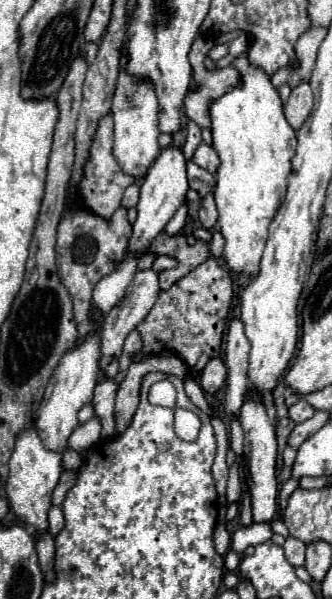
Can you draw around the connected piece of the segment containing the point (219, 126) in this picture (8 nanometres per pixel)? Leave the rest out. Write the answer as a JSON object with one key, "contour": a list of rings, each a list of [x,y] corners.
{"contour":[[[247,53],[235,57],[231,65],[239,73],[239,83],[215,99],[209,109],[213,149],[221,159],[213,195],[219,209],[217,227],[225,237],[223,259],[233,271],[255,275],[265,247],[267,227],[285,197],[297,137],[285,119],[283,103],[271,77],[253,65]]]}

